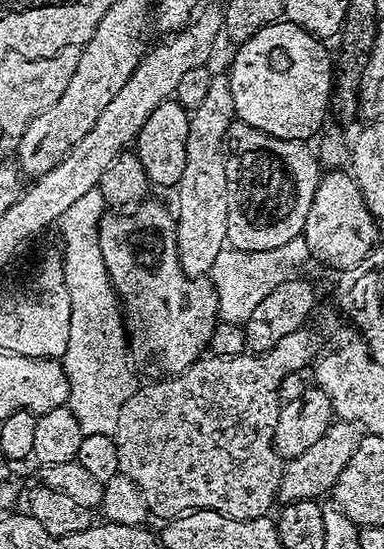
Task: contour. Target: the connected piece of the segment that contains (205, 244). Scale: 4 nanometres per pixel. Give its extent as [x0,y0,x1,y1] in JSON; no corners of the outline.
[174,74,235,276]

